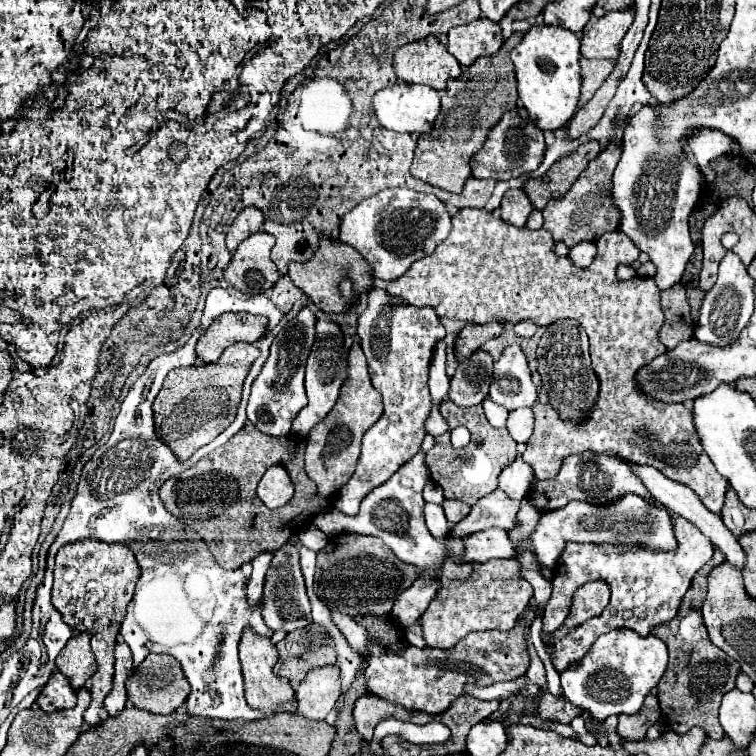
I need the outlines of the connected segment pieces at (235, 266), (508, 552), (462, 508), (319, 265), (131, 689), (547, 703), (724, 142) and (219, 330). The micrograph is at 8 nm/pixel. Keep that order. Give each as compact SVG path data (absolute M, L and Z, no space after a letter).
M265 231L253 233L251 237L247 237L247 241L241 241L227 269L223 271L223 279L237 291L249 295L271 289L279 279L277 267L269 257L273 245L275 237Z
M485 529L477 531L467 537L465 541L465 557L463 563L475 563L475 561L489 561L489 559L499 559L499 557L515 557L515 547L507 539L505 529Z
M445 501L445 503L443 503L443 509L445 509L447 521L449 521L451 525L459 523L459 521L461 521L463 517L467 517L469 511L471 511L471 507L465 505L465 503L461 503L461 501Z
M319 233L319 249L315 251L315 257L311 257L311 261L305 261L305 263L291 261L291 265L289 265L291 281L315 303L317 309L321 309L325 313L345 313L347 311L347 303L337 291L339 281L347 275L353 281L355 297L359 297L363 289L371 287L373 275L371 275L369 265L363 261L363 257L355 249L351 249L347 243L341 243L339 239L323 237L323 233Z
M147 655L145 661L133 671L133 675L127 679L127 697L129 701L143 711L149 713L161 713L169 715L177 707L181 707L189 695L189 683L183 677L181 665L171 655Z
M543 693L541 695L541 703L539 703L539 715L543 719L549 721L557 721L557 723L571 723L573 717L583 715L583 709L575 709L575 705L571 705L571 701L567 701L567 697L563 695L553 695L553 693Z
M693 129L691 133L687 133L687 147L691 149L697 165L711 185L715 185L715 174L710 174L709 161L719 155L741 153L739 145L717 129Z
M223 313L213 319L195 345L195 355L201 363L215 363L225 347L247 341L253 343L265 335L267 319L249 313Z

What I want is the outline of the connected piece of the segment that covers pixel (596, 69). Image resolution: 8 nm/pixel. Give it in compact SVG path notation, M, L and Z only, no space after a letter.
M581 57L581 73L583 73L583 85L579 95L579 105L587 103L593 93L601 87L601 83L607 79L607 75L613 71L613 61L609 59L585 59Z

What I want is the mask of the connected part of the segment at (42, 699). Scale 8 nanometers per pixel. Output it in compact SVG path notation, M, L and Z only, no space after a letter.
M57 671L49 677L47 685L41 689L37 697L37 705L43 711L53 711L53 709L71 709L75 705L75 691L71 689L69 681Z

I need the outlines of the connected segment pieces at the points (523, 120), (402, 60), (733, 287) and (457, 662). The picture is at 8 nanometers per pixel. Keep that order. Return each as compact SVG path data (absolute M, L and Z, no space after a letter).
M513 109L507 111L501 121L487 133L487 141L483 143L477 157L471 159L473 177L477 179L497 179L507 181L511 177L519 177L523 173L531 173L539 167L545 153L545 141L543 131L527 117L525 109Z
M433 35L403 45L393 57L393 67L399 79L421 83L437 91L445 89L447 79L461 75L461 65Z
M727 253L727 257L719 265L719 279L713 285L713 289L704 296L700 310L700 316L695 324L694 337L715 345L715 347L727 347L739 339L739 333L747 327L751 313L753 313L753 281L747 275L747 269L743 267L741 259L733 253Z
M531 601L533 609L529 611L523 623L517 623L513 631L499 633L499 631L481 631L469 633L451 649L437 649L437 647L415 647L407 645L401 651L389 651L379 645L379 641L371 639L367 629L359 625L353 617L343 613L333 613L333 623L339 631L347 637L351 649L355 649L363 661L367 661L365 677L367 677L367 691L371 695L383 697L393 705L401 705L405 709L417 709L423 713L443 713L453 705L455 699L465 695L465 685L487 687L499 681L513 681L519 675L525 675L529 667L529 655L525 649L523 627L531 625L535 617L535 601Z

